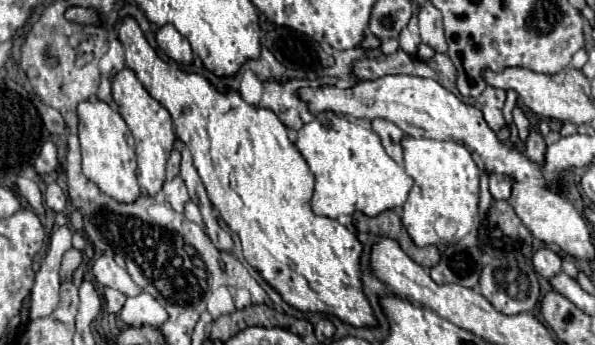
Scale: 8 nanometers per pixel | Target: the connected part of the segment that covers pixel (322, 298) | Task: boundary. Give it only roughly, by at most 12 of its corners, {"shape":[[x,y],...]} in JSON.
{"shape":[[119,27],[245,261],[299,311],[377,327],[361,241],[315,215],[285,125]]}

